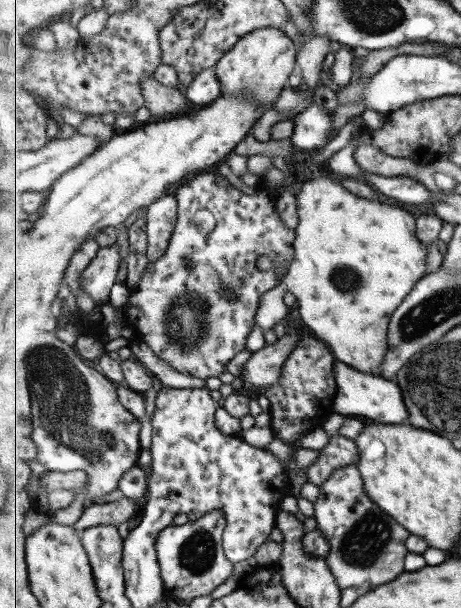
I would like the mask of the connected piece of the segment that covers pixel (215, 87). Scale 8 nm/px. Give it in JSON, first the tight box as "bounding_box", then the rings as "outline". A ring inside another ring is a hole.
{"bounding_box":[185,66,222,107],"outline":[[[216,66],[204,69],[196,78],[185,86],[186,97],[198,107],[212,104],[222,94],[222,85]]]}

